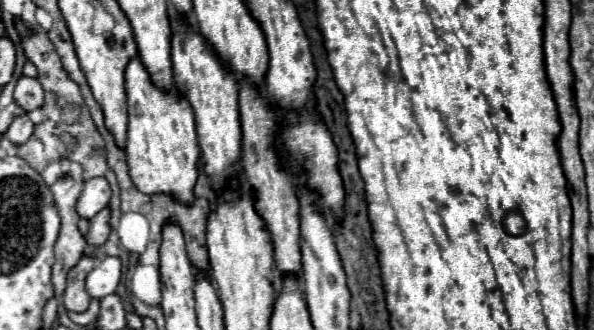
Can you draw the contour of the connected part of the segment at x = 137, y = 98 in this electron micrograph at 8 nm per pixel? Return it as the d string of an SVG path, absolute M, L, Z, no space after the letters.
M136 56L126 68L128 96L128 138L126 162L134 186L144 194L166 194L184 206L194 202L194 184L198 178L200 148L196 140L194 112L176 92L162 94L152 82L140 58Z

